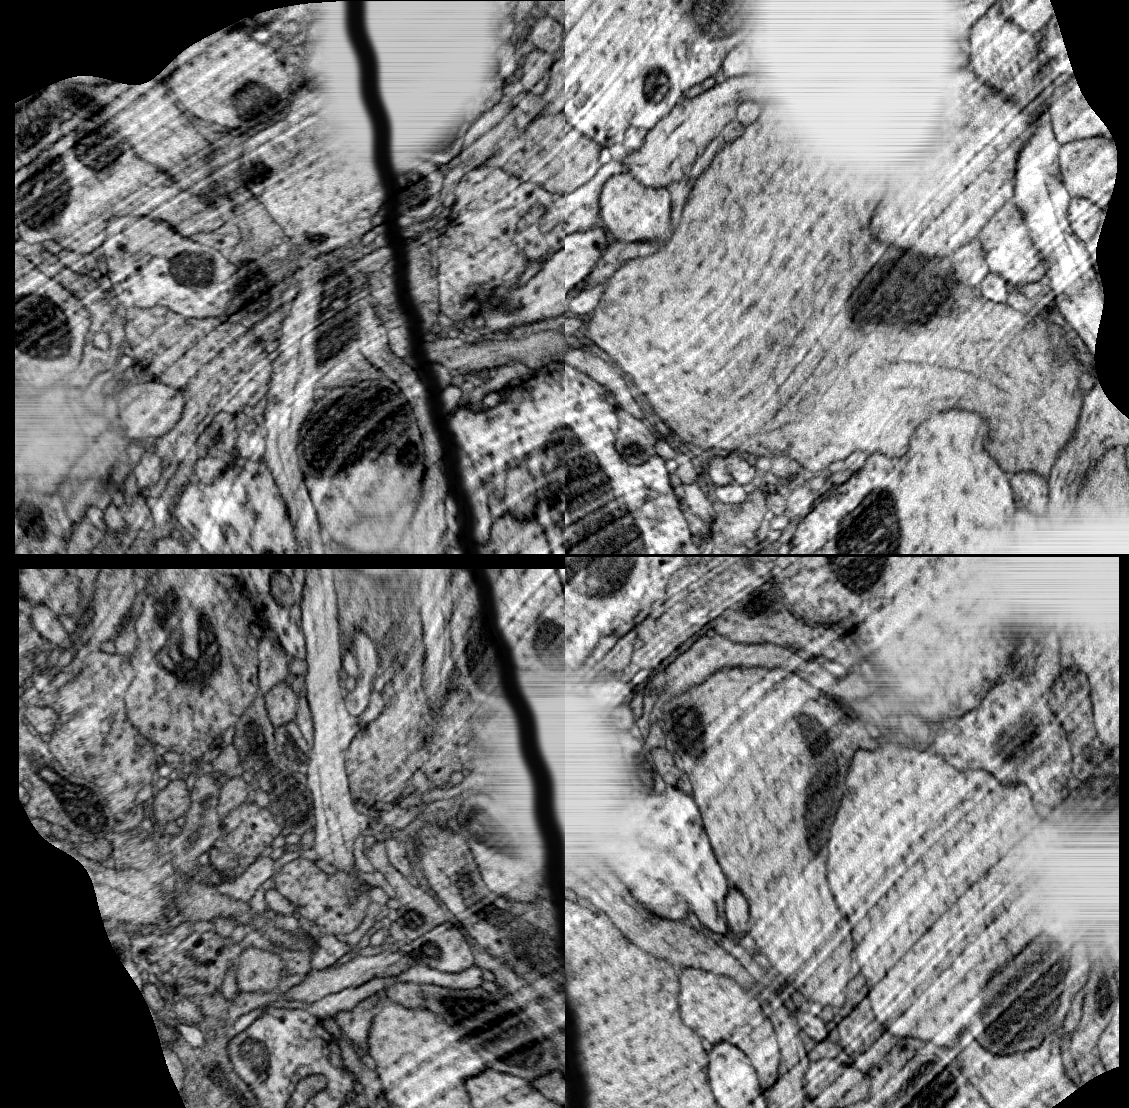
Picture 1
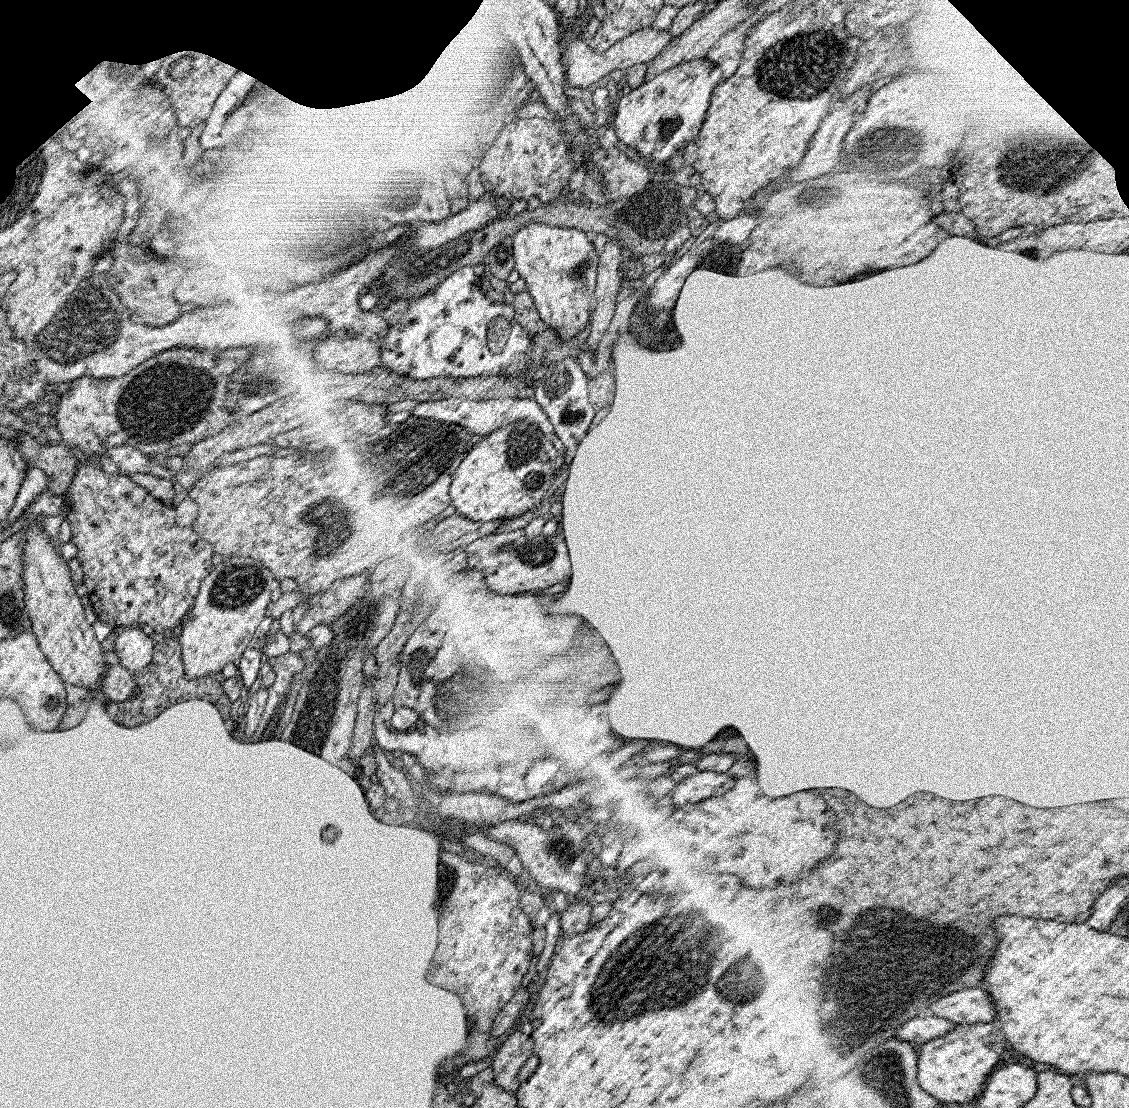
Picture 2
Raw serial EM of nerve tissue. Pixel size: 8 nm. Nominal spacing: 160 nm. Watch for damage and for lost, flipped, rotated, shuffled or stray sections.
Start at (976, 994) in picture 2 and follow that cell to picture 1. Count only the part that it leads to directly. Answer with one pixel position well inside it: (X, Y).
(969, 265)

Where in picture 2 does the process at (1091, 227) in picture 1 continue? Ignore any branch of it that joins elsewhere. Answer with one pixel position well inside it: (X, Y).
(1008, 1090)

